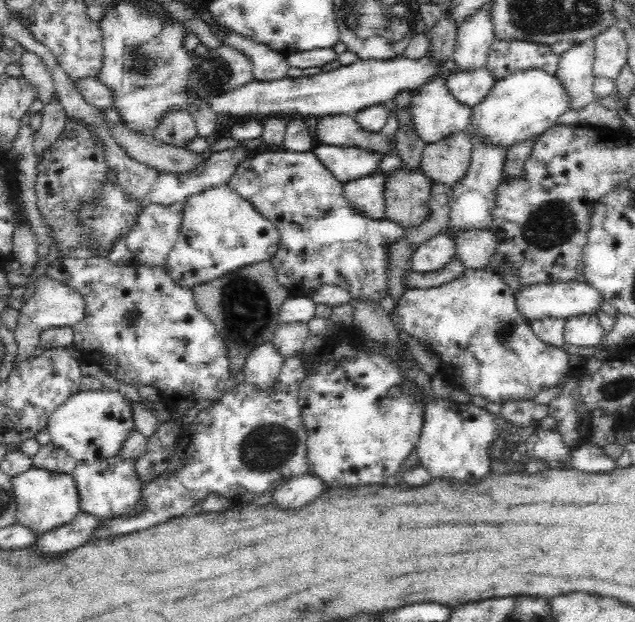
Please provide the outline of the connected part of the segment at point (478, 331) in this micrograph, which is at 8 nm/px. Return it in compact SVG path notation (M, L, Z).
M465 269L461 275L457 275L455 279L449 281L449 283L443 283L439 287L429 287L427 289L406 289L405 293L397 299L394 308L389 312L389 317L395 328L399 331L403 337L414 337L419 343L423 345L430 351L432 351L437 357L439 357L440 362L447 367L447 365L453 365L455 369L458 369L458 377L447 377L453 385L461 387L472 396L479 395L479 397L484 397L487 402L500 403L503 405L507 402L525 401L533 400L537 397L538 393L541 391L547 391L559 383L566 375L572 372L569 365L569 357L562 347L553 347L551 344L543 343L535 336L534 331L531 329L529 323L527 323L526 318L518 311L517 303L515 303L514 292L507 288L507 285L503 284L501 278L495 274L495 271L490 269Z

